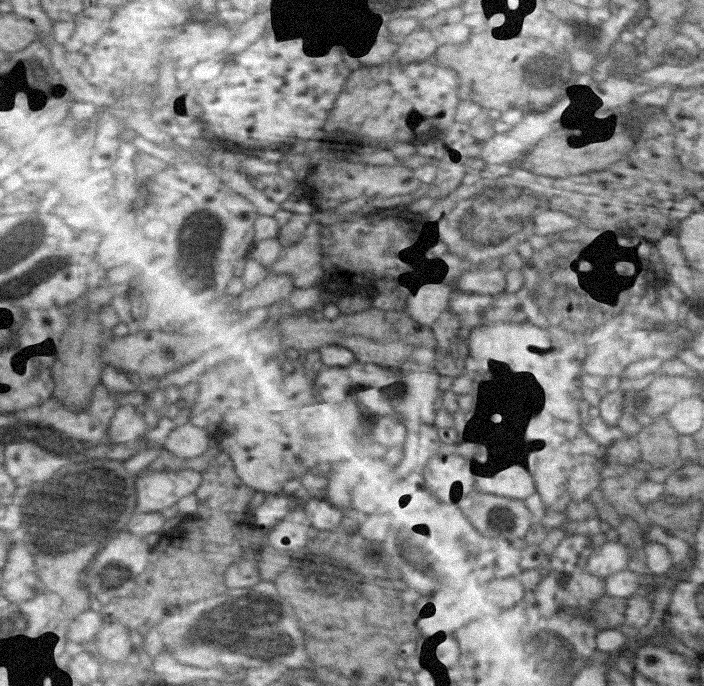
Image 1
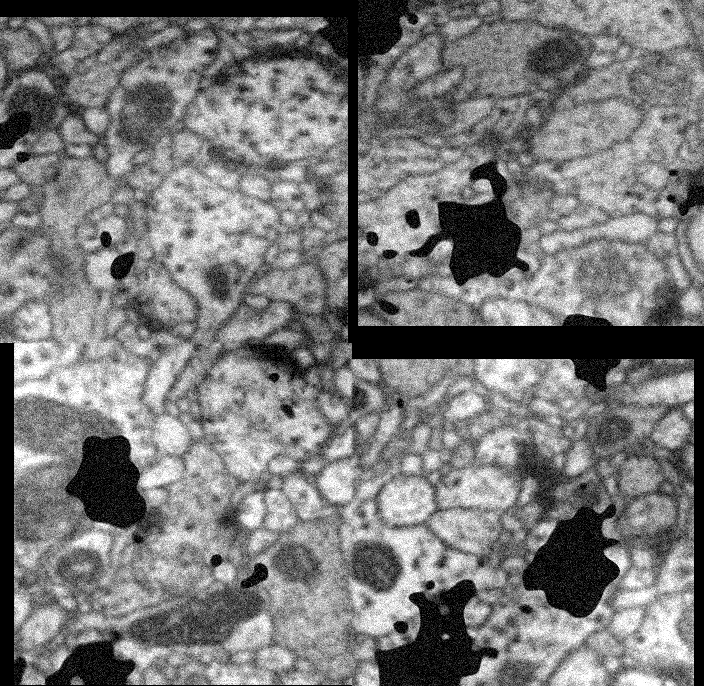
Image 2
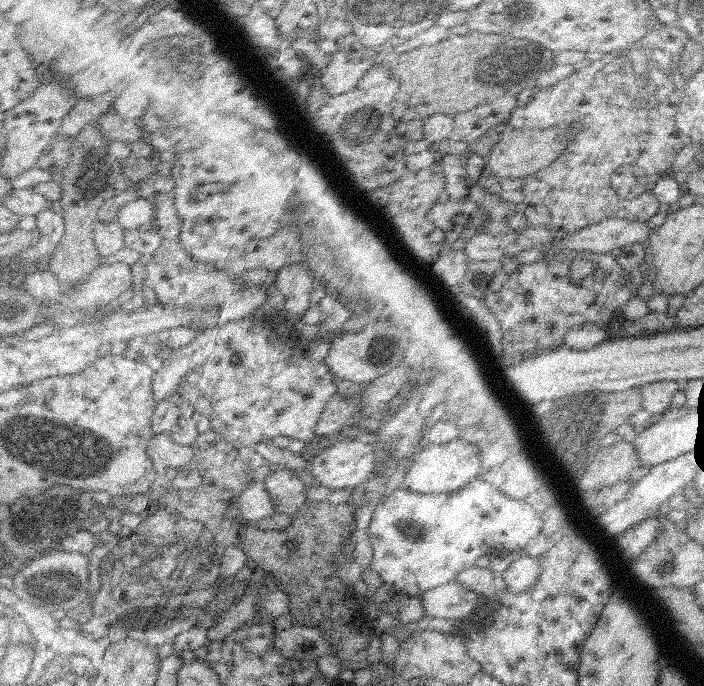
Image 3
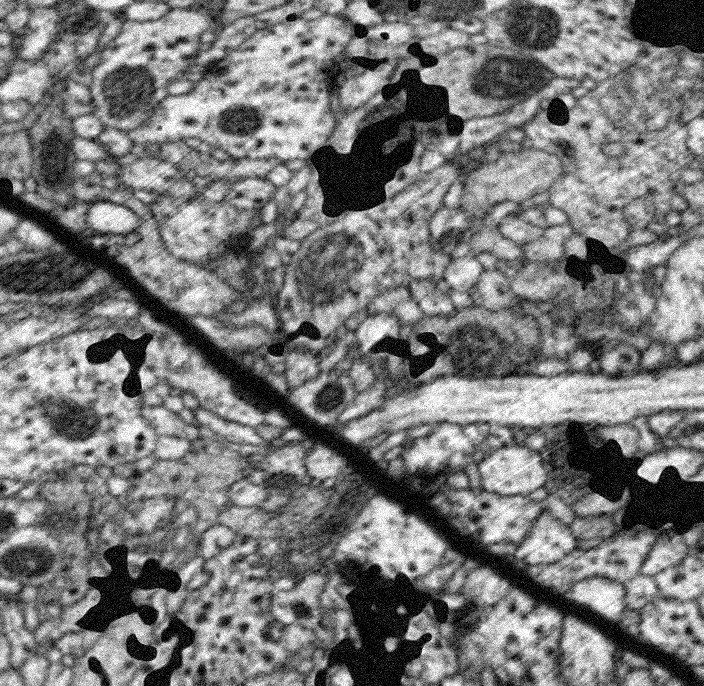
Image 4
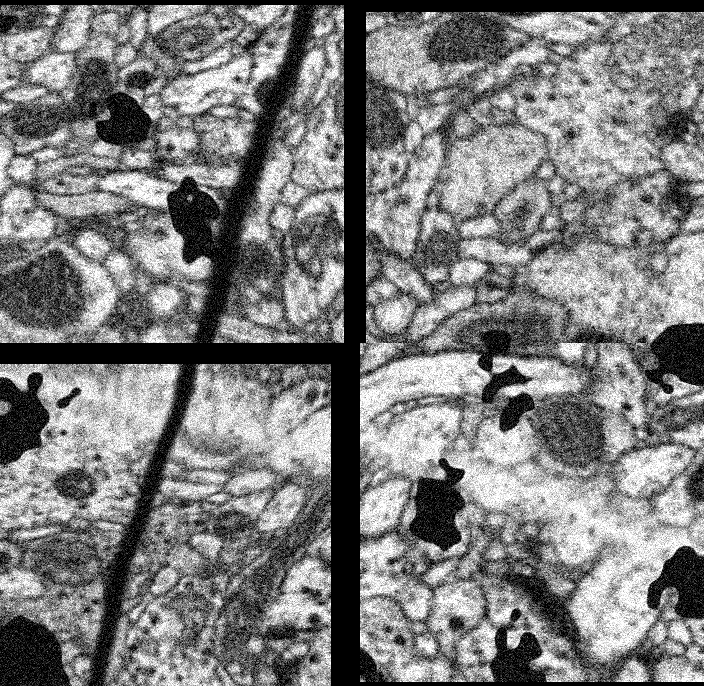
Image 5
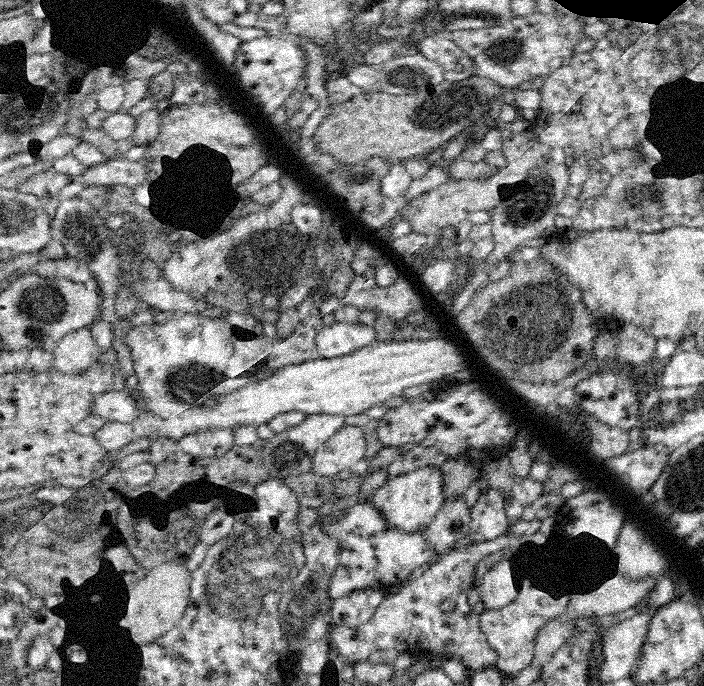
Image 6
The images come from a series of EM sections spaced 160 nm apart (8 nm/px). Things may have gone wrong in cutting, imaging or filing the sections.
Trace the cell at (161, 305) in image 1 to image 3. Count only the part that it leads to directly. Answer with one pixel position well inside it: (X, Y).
(180, 281)

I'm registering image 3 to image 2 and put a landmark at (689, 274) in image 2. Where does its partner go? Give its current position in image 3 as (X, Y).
(663, 282)

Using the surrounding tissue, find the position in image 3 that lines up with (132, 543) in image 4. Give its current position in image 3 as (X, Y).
(146, 546)

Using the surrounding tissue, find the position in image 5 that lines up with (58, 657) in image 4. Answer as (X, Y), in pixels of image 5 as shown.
(75, 681)

